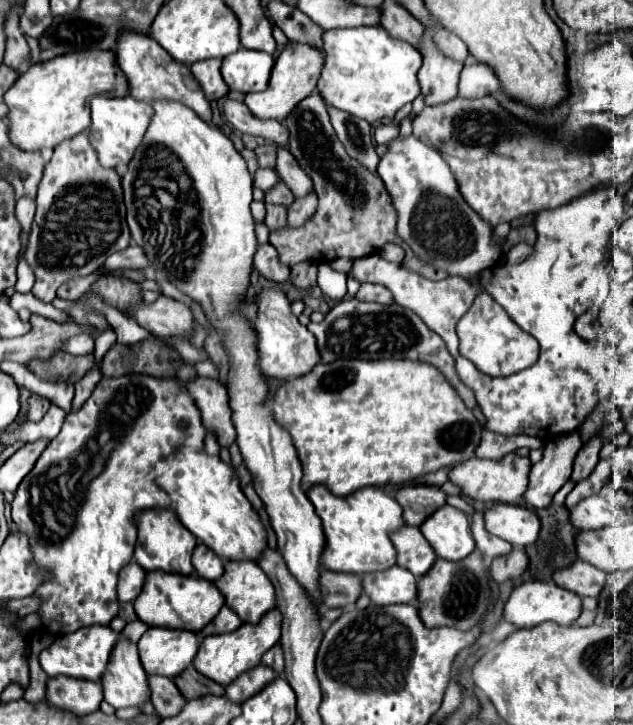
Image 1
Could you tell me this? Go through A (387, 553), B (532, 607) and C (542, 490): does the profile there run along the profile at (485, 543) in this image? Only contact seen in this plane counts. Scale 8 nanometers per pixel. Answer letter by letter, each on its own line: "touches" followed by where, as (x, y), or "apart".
A: apart
B: apart
C: apart

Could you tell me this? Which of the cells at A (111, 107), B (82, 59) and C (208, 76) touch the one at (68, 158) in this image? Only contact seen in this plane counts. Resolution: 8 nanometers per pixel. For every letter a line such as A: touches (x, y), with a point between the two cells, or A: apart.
A: touches (96, 154)
B: touches (71, 137)
C: apart

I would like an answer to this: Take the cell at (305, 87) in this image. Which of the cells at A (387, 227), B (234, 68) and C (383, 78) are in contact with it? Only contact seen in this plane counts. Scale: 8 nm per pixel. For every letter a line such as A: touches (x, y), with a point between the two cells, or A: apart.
A: touches (298, 103)
B: touches (267, 84)
C: touches (321, 70)

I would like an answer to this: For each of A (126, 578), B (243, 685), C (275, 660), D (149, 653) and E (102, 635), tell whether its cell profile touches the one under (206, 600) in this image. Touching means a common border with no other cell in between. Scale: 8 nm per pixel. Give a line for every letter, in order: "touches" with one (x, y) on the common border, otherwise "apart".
A: touches (140, 589)
B: apart
C: apart
D: touches (173, 628)
E: apart

